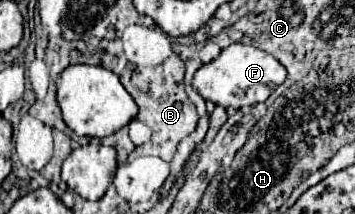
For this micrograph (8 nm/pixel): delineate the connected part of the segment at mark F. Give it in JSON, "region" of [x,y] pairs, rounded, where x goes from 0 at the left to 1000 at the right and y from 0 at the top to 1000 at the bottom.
{"region":[[[648,206],[620,243],[608,280],[592,299],[575,299],[541,374],[541,402],[563,430],[575,467],[592,467],[631,505],[682,505],[682,495],[715,495],[732,477],[749,477],[755,449],[772,430],[777,402],[789,402],[806,374],[806,318],[755,243],[693,215],[693,206]]]}

